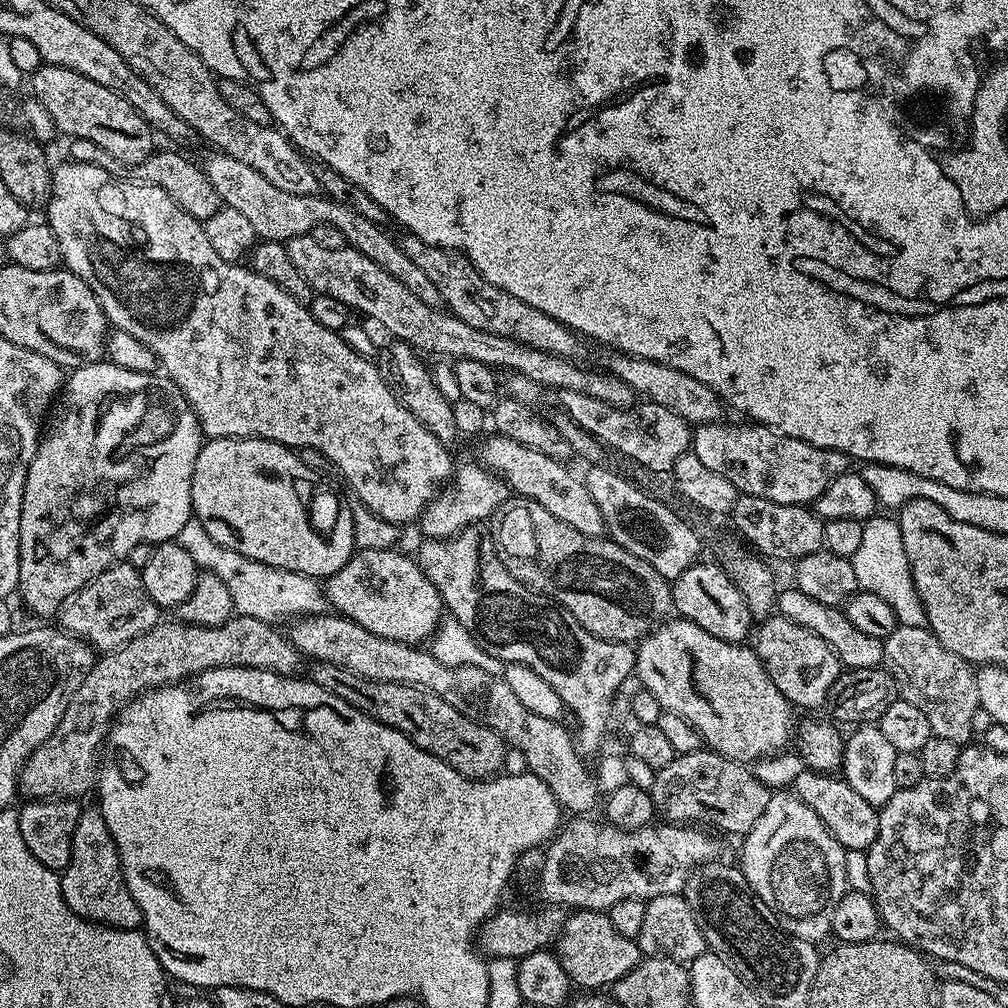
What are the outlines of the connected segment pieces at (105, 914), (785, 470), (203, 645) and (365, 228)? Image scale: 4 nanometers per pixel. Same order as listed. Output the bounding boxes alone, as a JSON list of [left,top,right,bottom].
[[59,807,144,929],[690,422,850,505],[19,615,302,800],[202,151,443,308]]

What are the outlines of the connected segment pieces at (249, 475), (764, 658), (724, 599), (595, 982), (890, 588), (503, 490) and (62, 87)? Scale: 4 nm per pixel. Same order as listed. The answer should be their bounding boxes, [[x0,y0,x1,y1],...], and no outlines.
[[190,436,357,578],[754,614,842,709],[671,563,754,644],[554,910,642,990],[850,514,925,627],[418,463,510,540],[30,63,154,166]]

